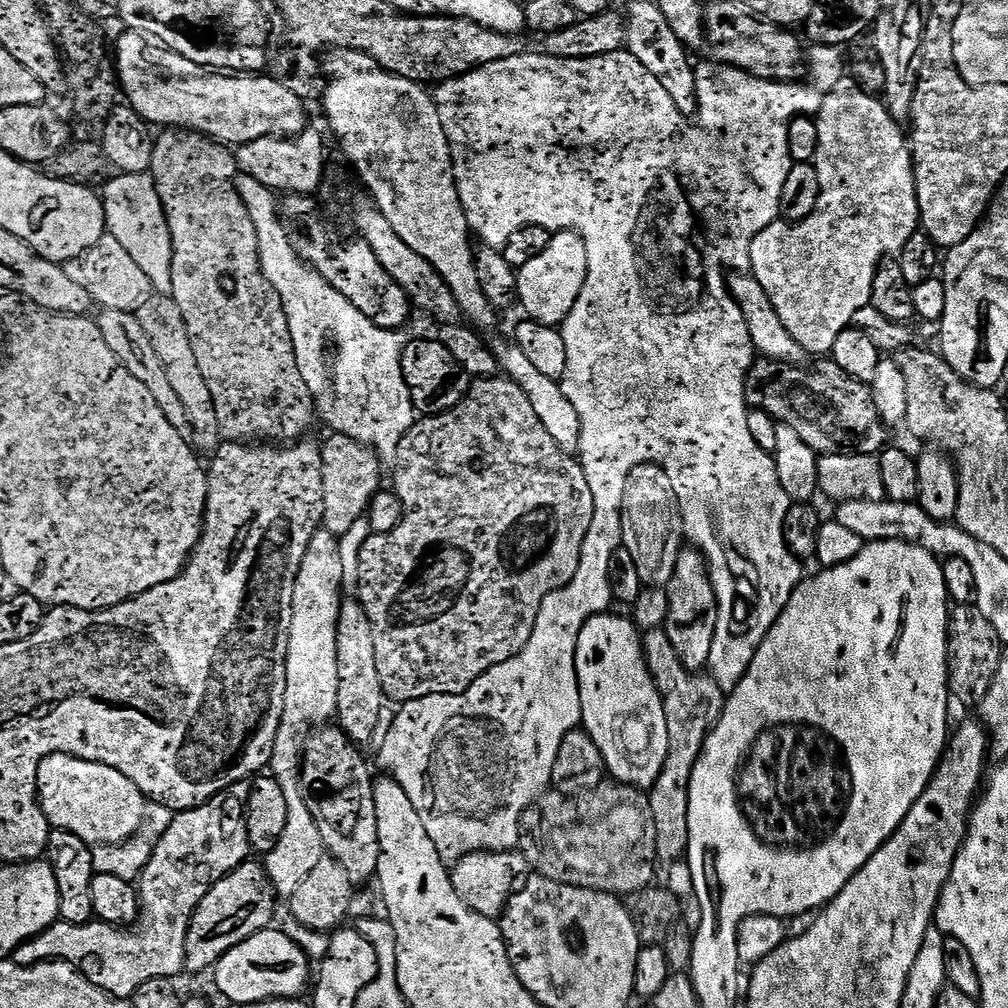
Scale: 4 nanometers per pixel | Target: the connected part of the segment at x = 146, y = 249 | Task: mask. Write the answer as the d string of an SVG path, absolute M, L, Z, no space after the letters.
M151 171L113 175L103 185L102 199L107 235L118 238L118 243L128 251L130 258L134 258L146 278L150 278L153 293L171 293L172 239Z

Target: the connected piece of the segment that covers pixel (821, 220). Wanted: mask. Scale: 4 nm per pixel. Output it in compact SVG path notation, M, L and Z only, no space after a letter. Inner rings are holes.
M845 78L838 81L829 92L824 93L822 106L814 117L818 128L818 144L814 163L818 170L818 180L820 182L820 197L818 206L806 218L789 222L783 218L775 220L750 246L750 262L752 263L750 272L756 280L766 290L770 302L774 302L774 310L778 310L778 318L782 318L782 326L790 330L790 338L798 342L798 346L804 348L805 353L816 355L816 358L824 358L829 355L838 342L838 334L842 330L853 327L852 319L858 310L862 310L867 304L872 303L872 287L874 286L874 274L878 270L880 261L889 259L893 254L898 254L902 246L906 246L910 234L914 234L920 228L920 207L918 206L918 194L916 193L916 170L912 167L912 149L909 137L902 129L901 121L895 120L888 112L888 105L883 99L871 96L856 84L855 80Z

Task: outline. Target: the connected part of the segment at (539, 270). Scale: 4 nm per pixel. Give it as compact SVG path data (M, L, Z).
M554 232L546 250L517 271L516 300L524 307L523 315L527 319L555 328L563 325L570 310L574 310L574 302L578 302L587 277L584 238L577 232Z

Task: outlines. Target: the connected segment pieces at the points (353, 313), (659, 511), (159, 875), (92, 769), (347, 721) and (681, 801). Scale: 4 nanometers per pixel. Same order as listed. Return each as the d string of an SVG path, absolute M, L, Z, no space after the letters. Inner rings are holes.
M240 174L236 178L236 189L240 192L242 202L246 202L246 210L250 210L250 218L254 218L254 226L258 230L258 242L260 243L260 265L266 274L266 278L274 286L274 290L278 290L278 294L282 298L282 306L286 310L286 322L290 326L290 338L294 342L294 358L298 358L298 370L302 374L302 378L306 378L306 386L310 386L310 390L317 396L328 396L324 400L324 404L328 409L323 409L322 420L325 420L334 431L340 432L341 437L349 440L356 440L359 444L365 444L368 448L376 453L381 461L388 460L387 462L395 461L396 451L402 442L402 438L409 430L412 429L413 424L418 419L418 413L412 399L410 398L410 390L406 386L406 382L402 378L402 350L406 343L405 333L400 330L393 330L390 328L379 328L370 322L370 318L366 318L366 314L362 314L354 305L352 305L346 297L343 296L338 290L334 290L334 286L330 286L330 282L326 282L326 278L319 276L313 270L311 264L300 257L299 252L292 246L292 239L288 236L288 231L284 229L283 223L280 219L278 211L278 196L272 189L262 186L262 182L258 182L254 178ZM336 343L336 357L332 360L332 372L328 369L328 344Z
M643 464L626 478L626 494L622 494L622 546L630 550L638 566L638 578L650 588L664 588L674 578L678 554L686 546L684 520L680 517L681 497L677 496L664 468Z
M248 780L238 782L233 788L222 790L211 796L205 804L173 815L166 834L153 846L149 861L141 870L138 879L140 893L140 915L131 926L117 926L103 922L71 924L57 919L46 930L42 930L33 940L20 944L10 959L15 964L39 964L41 960L64 960L79 968L80 973L103 992L115 996L117 1000L128 1000L136 993L138 986L150 982L150 978L176 978L185 971L186 934L190 930L192 915L197 906L210 894L210 890L226 874L230 874L239 864L249 859L248 835L246 834L246 804L248 803Z
M61 752L47 756L42 766L38 766L36 795L39 796L42 810L53 829L61 828L70 834L78 834L82 842L93 846L121 844L125 840L133 839L139 833L149 805L149 801L138 790L138 786L134 786L134 782L130 782L130 778L126 778L126 774L122 774L118 769L98 762L78 760Z
M345 599L338 614L338 706L335 719L338 727L357 746L365 746L381 731L380 715L384 712L386 697L382 678L378 678L378 661L374 659L374 630L366 618L359 599Z
M649 628L643 633L644 660L648 664L648 673L652 675L652 681L656 683L658 694L662 698L662 706L666 710L666 730L668 731L668 749L666 750L666 762L662 762L662 774L653 782L648 797L650 798L650 810L654 810L654 834L656 835L656 859L660 862L680 862L685 859L690 838L690 778L694 774L694 766L704 749L704 743L712 727L718 722L718 718L724 709L726 693L718 686L711 674L704 672L691 672L678 662L678 654L674 652L674 646L670 644L670 638L664 633L663 628Z

